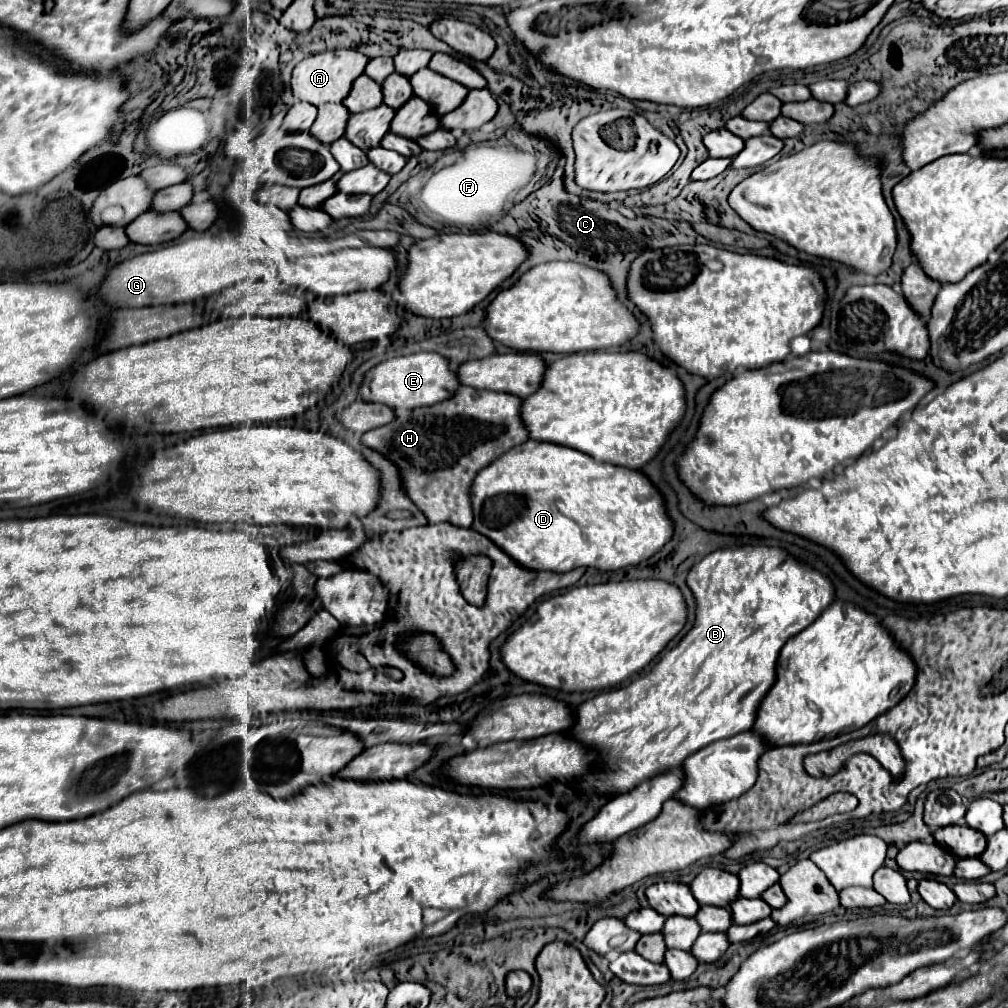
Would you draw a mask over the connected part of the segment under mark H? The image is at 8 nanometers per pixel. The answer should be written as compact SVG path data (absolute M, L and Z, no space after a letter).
M461 386L451 400L405 414L399 410L395 422L365 432L361 442L379 450L401 468L405 490L425 512L429 524L453 522L457 526L471 526L471 488L479 470L513 446L529 440L521 408L523 400L519 396Z

